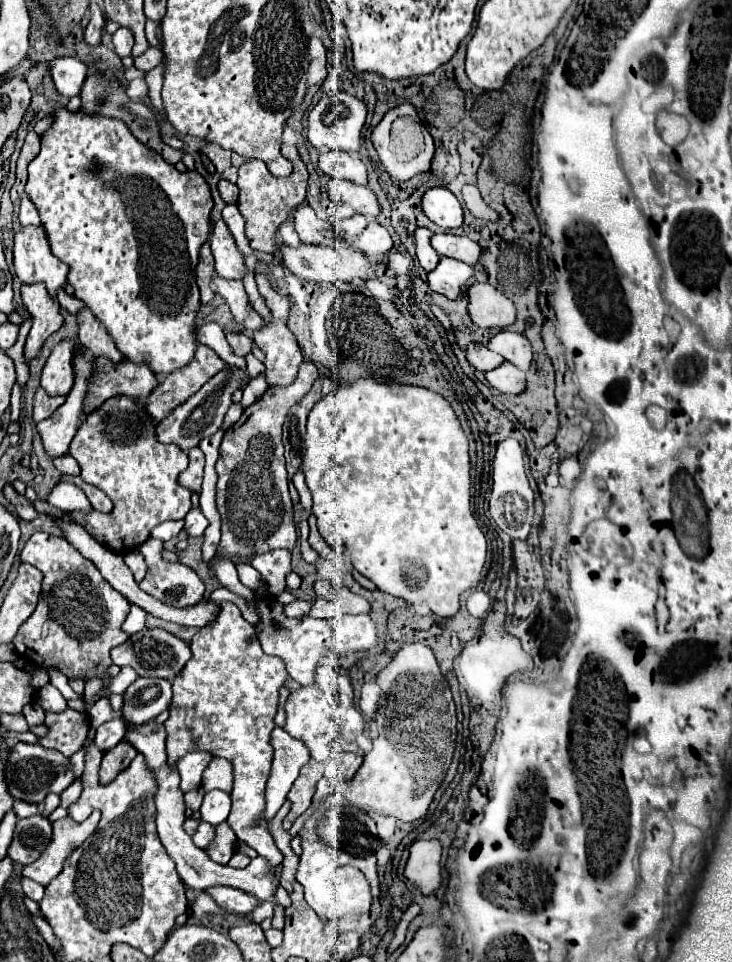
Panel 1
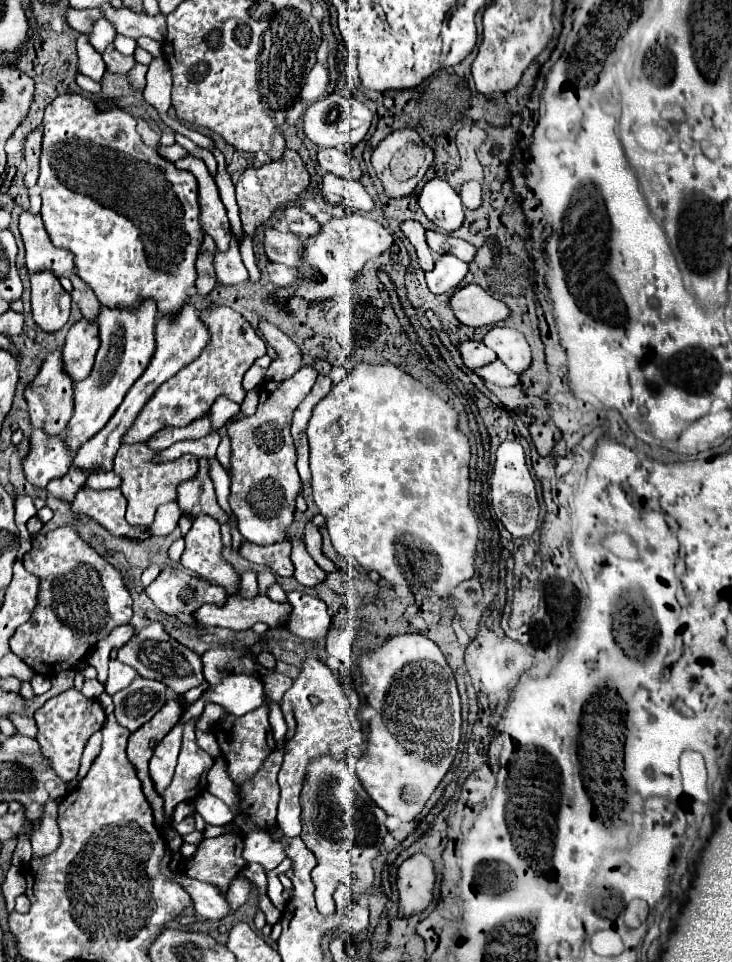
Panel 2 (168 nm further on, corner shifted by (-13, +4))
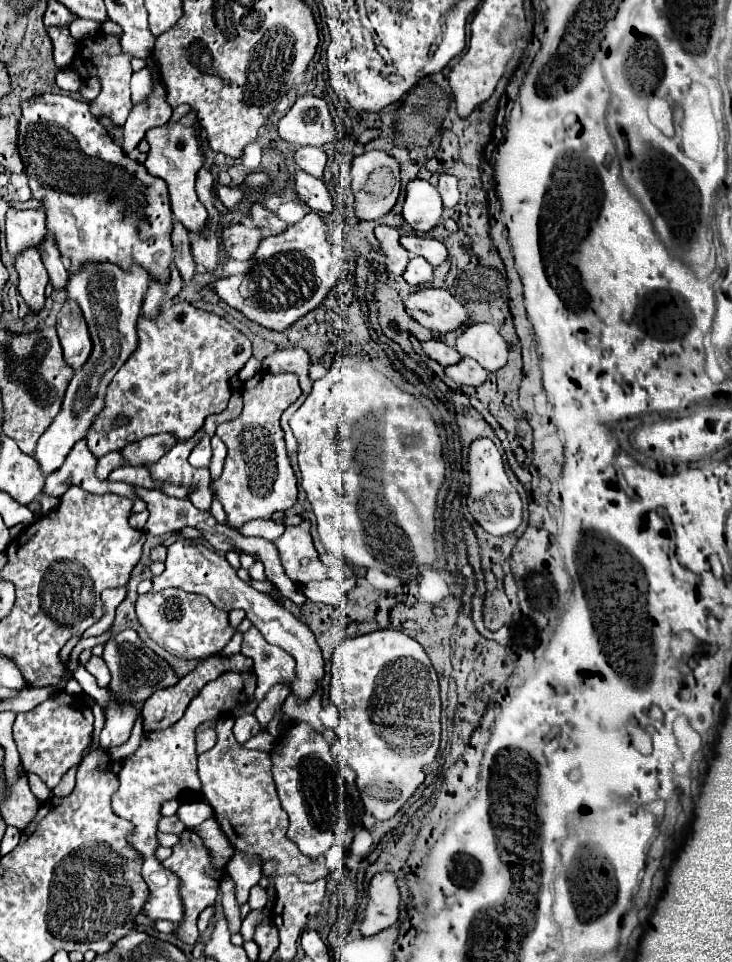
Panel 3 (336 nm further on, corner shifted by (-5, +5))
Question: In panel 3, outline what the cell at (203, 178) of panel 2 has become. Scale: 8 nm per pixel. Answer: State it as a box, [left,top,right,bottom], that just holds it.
[145,111,207,233]

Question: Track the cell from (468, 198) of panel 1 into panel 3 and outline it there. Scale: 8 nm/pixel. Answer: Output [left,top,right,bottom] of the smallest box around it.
[437,173,459,207]

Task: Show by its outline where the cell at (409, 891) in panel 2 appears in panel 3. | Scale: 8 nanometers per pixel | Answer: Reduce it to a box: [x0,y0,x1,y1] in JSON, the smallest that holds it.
[359,871,399,937]

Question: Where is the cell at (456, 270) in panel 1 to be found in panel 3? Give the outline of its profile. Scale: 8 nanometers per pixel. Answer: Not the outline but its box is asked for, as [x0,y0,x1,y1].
[403,257,433,287]

